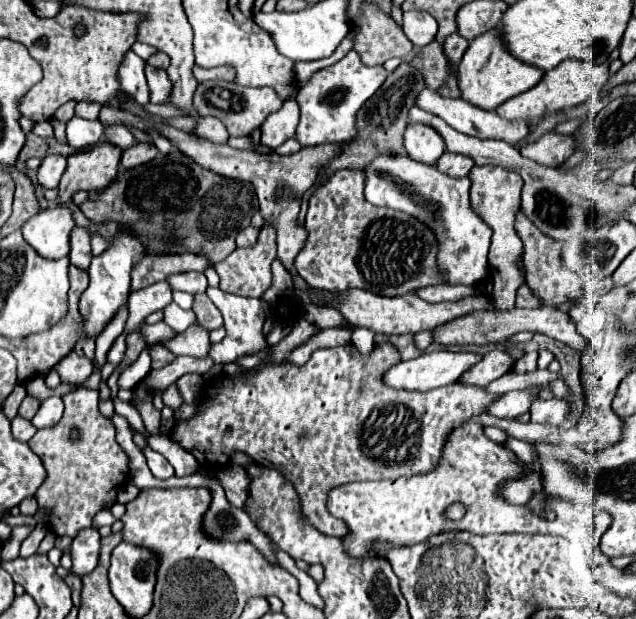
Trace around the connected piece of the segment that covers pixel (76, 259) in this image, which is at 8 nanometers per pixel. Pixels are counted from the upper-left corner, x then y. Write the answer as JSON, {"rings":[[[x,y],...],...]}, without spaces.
{"rings":[[[74,228],[74,236],[72,236],[72,250],[70,250],[70,260],[74,266],[78,266],[80,270],[90,268],[90,260],[92,260],[92,248],[90,248],[90,234],[84,228]]]}

